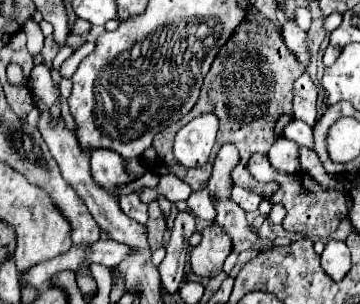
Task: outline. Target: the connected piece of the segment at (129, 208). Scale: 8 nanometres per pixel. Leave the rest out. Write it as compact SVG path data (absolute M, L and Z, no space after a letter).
M138 193L122 195L122 197L120 197L120 207L122 207L122 211L124 211L128 217L136 219L138 223L146 223L146 221L148 221L148 205L144 205L144 203L140 201Z

